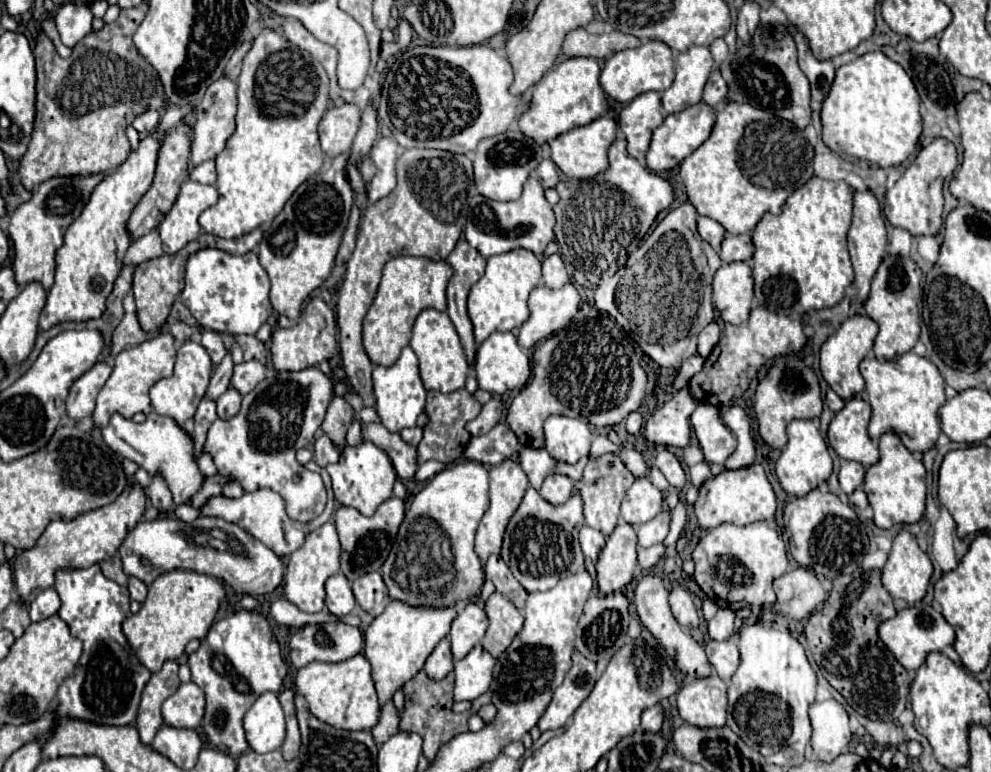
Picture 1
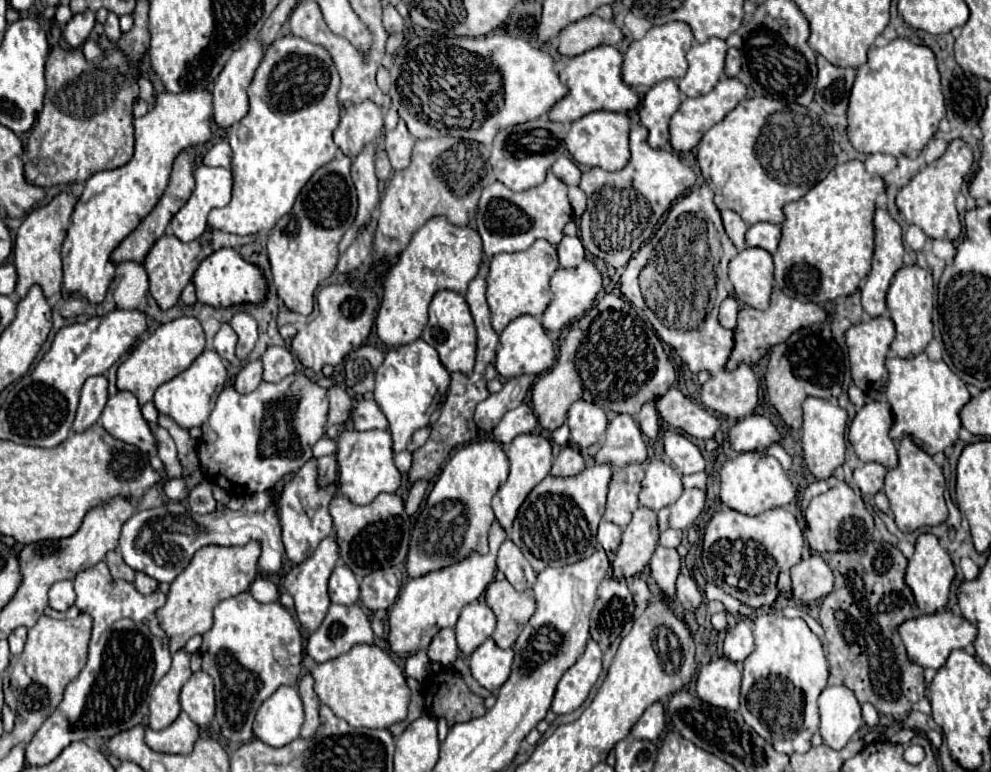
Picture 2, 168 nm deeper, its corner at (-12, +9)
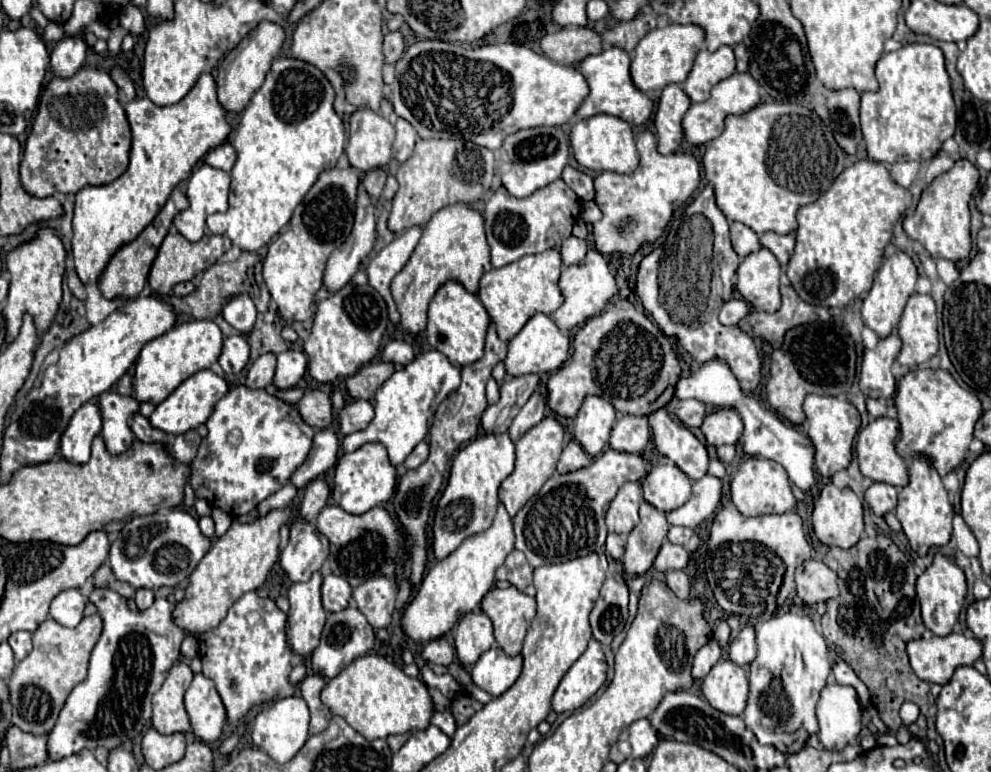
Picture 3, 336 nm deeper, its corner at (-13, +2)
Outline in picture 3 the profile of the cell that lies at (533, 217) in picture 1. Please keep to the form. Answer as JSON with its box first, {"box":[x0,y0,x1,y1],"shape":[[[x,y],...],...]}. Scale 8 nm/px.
{"box":[484,179,580,267],"shape":[[[562,179],[538,189],[534,195],[516,199],[504,187],[498,187],[484,209],[484,227],[486,239],[492,251],[492,265],[504,267],[518,261],[524,255],[542,253],[554,249],[572,233],[572,225],[580,215],[580,199],[576,193],[566,187]]]}

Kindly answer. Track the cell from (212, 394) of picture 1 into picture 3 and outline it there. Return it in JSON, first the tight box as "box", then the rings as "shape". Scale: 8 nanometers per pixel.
{"box":[222,295,256,335],"shape":[[[240,295],[240,297],[232,297],[224,309],[222,309],[222,317],[234,327],[238,329],[242,335],[246,335],[246,331],[254,331],[254,323],[256,323],[256,307],[252,303],[252,299],[248,295]]]}

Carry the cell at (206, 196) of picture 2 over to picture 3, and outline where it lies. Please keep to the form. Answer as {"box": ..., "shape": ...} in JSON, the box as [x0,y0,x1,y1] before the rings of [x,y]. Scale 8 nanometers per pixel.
{"box":[174,163,230,241],"shape":[[[206,163],[194,169],[192,177],[188,179],[188,187],[186,187],[186,197],[190,205],[188,209],[184,209],[182,213],[174,217],[174,227],[178,229],[178,233],[182,233],[188,241],[200,241],[204,237],[206,217],[210,213],[224,213],[228,209],[228,193],[230,193],[230,175],[226,171],[214,169]]]}

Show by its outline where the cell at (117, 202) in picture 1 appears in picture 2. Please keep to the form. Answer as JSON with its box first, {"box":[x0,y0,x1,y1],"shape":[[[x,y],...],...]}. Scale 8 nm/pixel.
{"box":[61,90,213,304],"shape":[[[191,90],[191,92],[181,92],[181,94],[169,94],[169,92],[159,92],[155,94],[155,102],[149,108],[149,112],[141,118],[133,120],[135,126],[135,154],[133,158],[115,170],[103,170],[93,174],[83,188],[83,194],[79,196],[73,216],[71,216],[71,226],[61,250],[63,256],[63,292],[71,294],[77,292],[83,298],[87,298],[91,304],[99,304],[105,298],[105,292],[113,280],[115,274],[115,264],[111,262],[111,252],[119,246],[119,242],[123,238],[127,238],[137,226],[139,222],[155,208],[155,204],[159,202],[161,194],[167,188],[169,182],[169,174],[173,168],[173,160],[177,158],[179,152],[183,150],[191,150],[199,144],[207,144],[211,140],[211,114],[213,114],[213,106],[211,106],[211,92],[207,90]]]}

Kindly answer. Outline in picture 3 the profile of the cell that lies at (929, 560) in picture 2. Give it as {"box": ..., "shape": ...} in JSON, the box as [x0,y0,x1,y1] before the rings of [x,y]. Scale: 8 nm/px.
{"box":[916,553,966,635],"shape":[[[936,553],[932,563],[924,569],[924,573],[916,581],[916,595],[920,599],[922,621],[924,621],[926,629],[930,629],[934,635],[948,635],[952,631],[954,623],[958,621],[958,613],[960,613],[964,597],[966,597],[964,571],[948,557]]]}

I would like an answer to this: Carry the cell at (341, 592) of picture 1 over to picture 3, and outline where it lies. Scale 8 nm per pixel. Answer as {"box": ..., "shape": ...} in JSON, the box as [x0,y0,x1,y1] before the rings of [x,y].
{"box":[322,575,352,613],"shape":[[[326,575],[322,581],[322,605],[328,613],[336,613],[348,607],[352,595],[350,583],[338,575]]]}

